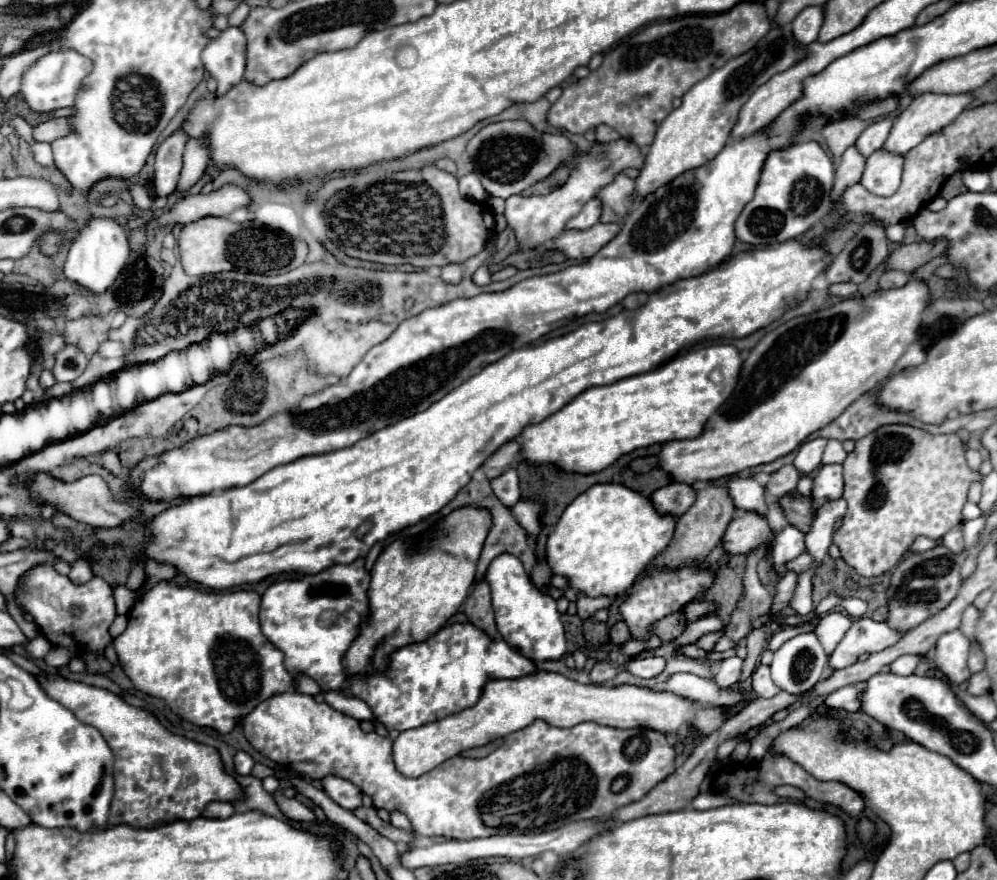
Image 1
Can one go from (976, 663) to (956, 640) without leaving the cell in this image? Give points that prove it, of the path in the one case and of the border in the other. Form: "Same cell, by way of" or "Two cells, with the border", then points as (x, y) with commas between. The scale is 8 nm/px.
Two cells, with the border (971, 640), (967, 666), (972, 675)

